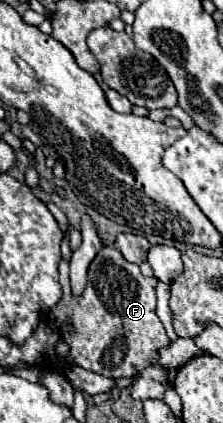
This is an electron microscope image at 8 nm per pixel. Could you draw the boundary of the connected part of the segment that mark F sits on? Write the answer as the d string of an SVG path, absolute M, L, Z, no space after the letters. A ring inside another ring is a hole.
M102 246L96 258L92 260L88 268L88 284L86 290L80 296L74 296L68 288L68 272L66 272L66 260L60 260L58 266L60 272L60 284L62 284L62 298L56 306L52 306L52 316L56 326L72 324L72 330L62 332L62 342L70 346L70 360L72 364L96 372L106 378L120 378L120 376L136 376L140 370L150 366L154 358L158 356L158 350L168 346L170 338L156 316L156 278L146 278L136 264L130 264L114 246Z

